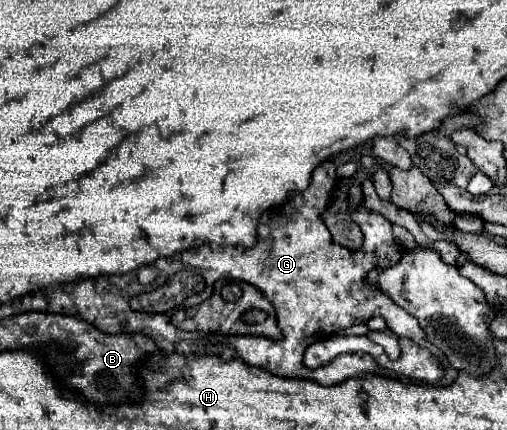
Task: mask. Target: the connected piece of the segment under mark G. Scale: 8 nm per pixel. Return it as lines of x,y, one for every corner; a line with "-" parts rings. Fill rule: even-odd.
324,162
320,164
318,170
314,170
312,174
312,182
310,186
296,194
290,202
286,202
284,206
280,208
290,208
290,216
284,212
276,218
266,218
270,220
270,224
262,226
264,232
258,234
258,242
256,246
252,248
244,248
244,246
216,246
216,244
206,244
206,246
198,246
198,248
192,248
192,250
186,250
166,262
158,260
156,266
172,266
174,262
180,264
180,268
198,268
202,278
206,280
206,296
210,296
212,292
212,284
216,280
244,280
252,286
256,286
266,298
270,298
270,304
274,306
276,314
278,314
278,328
282,330
282,340
280,342
274,342
270,338
264,338
264,342
258,342
258,344
248,344
248,336
240,338
240,340
232,340
234,342
234,348
238,350
240,358
250,364
250,366
260,366
272,374
280,374
284,378
310,378
310,380
316,380
320,384
340,384
344,378
352,378
354,374
362,374
362,372
370,372
368,366
364,366
364,362
347,362
347,354
342,354
332,360
332,364
328,366
322,366
318,370
310,370
304,366
302,362
302,356
304,356
304,350
312,344
312,342
318,342
318,340
324,340
328,336
332,336
334,332
342,330
342,328
348,328
352,324
366,323
372,317
382,316
386,325
394,334
399,338
408,337
412,338
418,346
422,348
428,348
432,354
437,355
440,362
446,368
444,372
444,378
438,382
440,386
450,386
458,376
458,370
452,368
450,364
445,360
440,350
426,338
424,330
420,328
418,320
408,314
404,308
400,308
398,304
392,302
390,296
386,296
384,292
380,292
376,286
368,284
366,282
366,274
372,270
372,268
388,268
392,264
396,264
398,260
402,258
404,249
402,246
398,246
394,242
394,236
392,236
392,224
388,220
384,220
382,216
378,216
376,212
368,212
366,208
360,208
358,212
354,212
352,219
356,222
363,233
364,240
362,248
360,250
348,250
344,246
338,246
332,242
332,236
322,220
322,214
326,212
326,208
330,206
330,200
332,200
332,190
334,190
334,182
336,182
336,166
334,162

